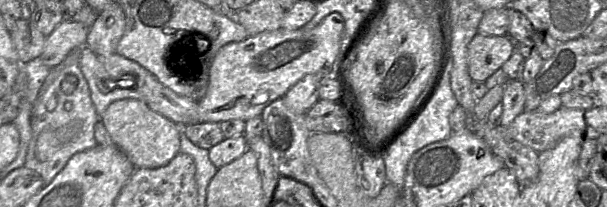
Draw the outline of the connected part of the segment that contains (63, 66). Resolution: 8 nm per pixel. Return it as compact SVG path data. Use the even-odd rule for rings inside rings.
M82 48L73 50L61 64L51 68L32 109L30 121L32 139L28 145L23 167L36 171L42 177L45 185L49 184L53 178L55 178L55 176L66 166L69 159L75 154L98 146L94 137L94 130L96 123L99 121L99 116L92 103L88 83L80 68L81 51ZM66 102L72 103L70 112L66 111L64 108ZM73 122L80 124L79 134L69 143L62 146L48 161L39 161L36 157L38 135L45 130L57 129Z

